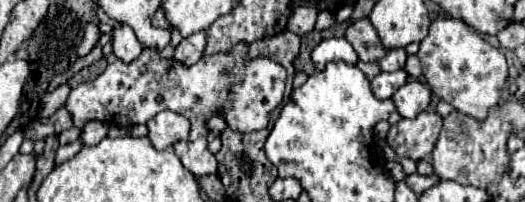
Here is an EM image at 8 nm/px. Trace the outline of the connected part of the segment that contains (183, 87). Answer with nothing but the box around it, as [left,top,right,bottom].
[65,31,287,177]

